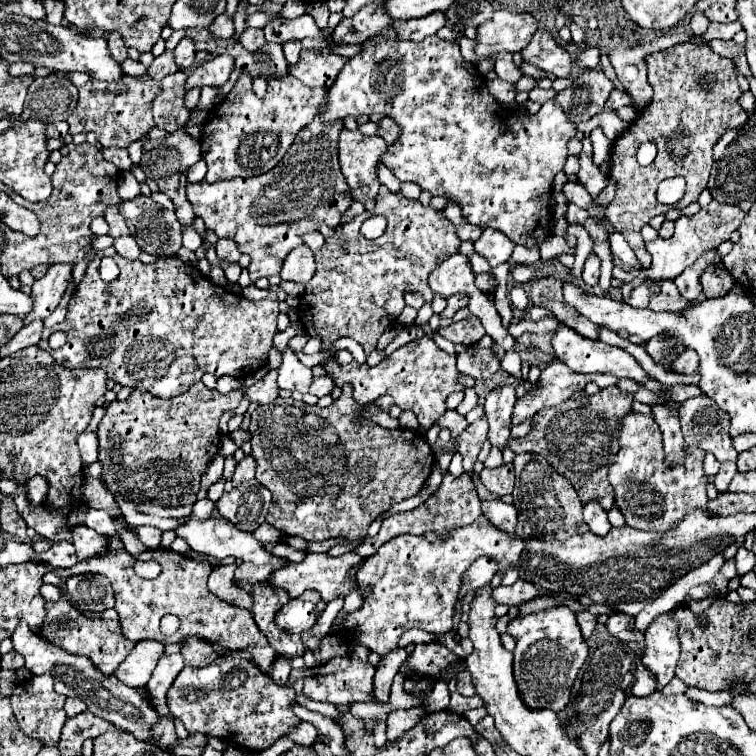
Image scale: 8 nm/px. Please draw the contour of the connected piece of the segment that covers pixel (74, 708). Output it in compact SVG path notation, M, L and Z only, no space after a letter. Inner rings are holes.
M67 699L65 701L65 713L67 717L75 717L79 713L83 713L87 709L87 705L81 699Z

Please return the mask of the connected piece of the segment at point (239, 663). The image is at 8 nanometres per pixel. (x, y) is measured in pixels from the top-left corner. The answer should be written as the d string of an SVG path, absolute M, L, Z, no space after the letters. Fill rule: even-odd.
M219 657L201 669L185 667L167 691L169 711L183 721L189 733L229 739L229 745L255 751L269 749L289 727L301 723L291 709L293 703L293 687L277 687L269 675L263 675L250 661L233 657ZM247 674L248 681L253 680L253 687L247 687Z

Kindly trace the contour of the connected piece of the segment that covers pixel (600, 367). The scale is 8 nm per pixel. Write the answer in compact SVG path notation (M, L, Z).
M561 325L555 335L553 335L553 349L555 349L555 355L561 363L565 363L569 369L573 369L575 373L607 373L607 375L615 375L615 377L629 377L633 381L637 381L643 389L649 389L649 391L657 391L659 393L659 403L663 407L667 407L669 411L673 411L675 415L679 415L679 409L681 409L681 403L675 403L669 399L669 391L663 383L655 381L653 377L649 377L641 365L621 347L611 347L611 345L605 345L601 341L593 341L593 339L587 339L583 335L579 335L577 331L569 329L567 325Z

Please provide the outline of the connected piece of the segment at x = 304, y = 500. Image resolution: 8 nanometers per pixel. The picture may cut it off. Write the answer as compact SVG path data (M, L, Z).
M343 385L341 397L329 407L311 407L291 397L259 405L251 413L249 433L257 459L255 479L273 493L267 523L307 541L365 537L375 517L425 487L435 461L421 433L383 429L365 417L365 405L353 399L351 385Z

